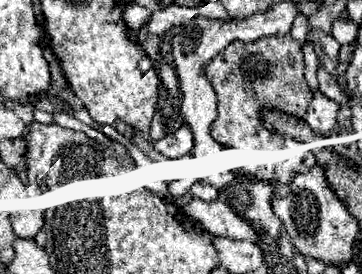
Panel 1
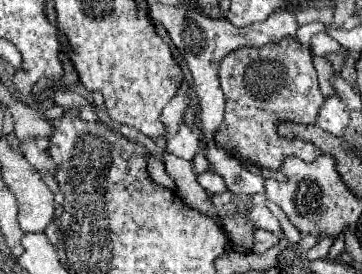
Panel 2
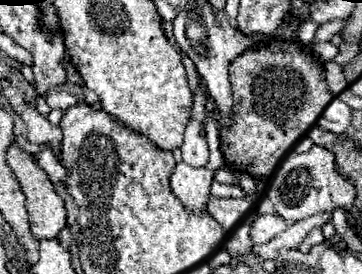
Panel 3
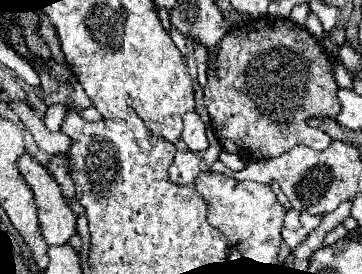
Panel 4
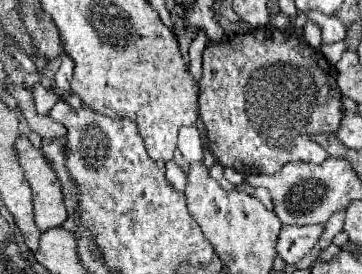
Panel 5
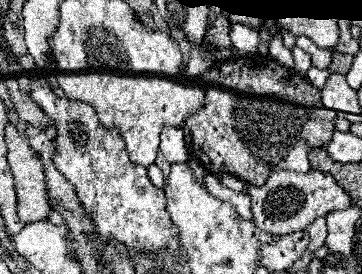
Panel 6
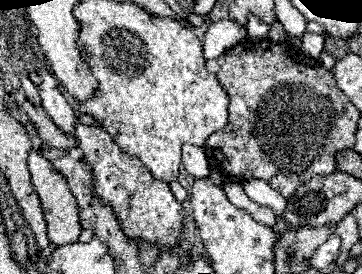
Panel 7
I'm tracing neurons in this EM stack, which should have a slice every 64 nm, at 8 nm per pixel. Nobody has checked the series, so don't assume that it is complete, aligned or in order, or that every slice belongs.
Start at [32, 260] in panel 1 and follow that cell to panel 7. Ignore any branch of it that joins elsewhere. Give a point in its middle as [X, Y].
[90, 270]

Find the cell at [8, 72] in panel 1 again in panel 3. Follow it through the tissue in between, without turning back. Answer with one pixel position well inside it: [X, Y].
[15, 10]

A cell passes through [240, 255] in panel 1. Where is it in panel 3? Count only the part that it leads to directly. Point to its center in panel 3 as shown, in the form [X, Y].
[269, 226]

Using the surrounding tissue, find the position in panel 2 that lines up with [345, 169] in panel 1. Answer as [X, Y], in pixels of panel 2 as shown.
[349, 161]

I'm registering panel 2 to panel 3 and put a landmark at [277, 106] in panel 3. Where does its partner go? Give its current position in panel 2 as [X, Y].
[268, 97]

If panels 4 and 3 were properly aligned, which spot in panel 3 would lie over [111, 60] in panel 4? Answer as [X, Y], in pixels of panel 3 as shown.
[114, 55]

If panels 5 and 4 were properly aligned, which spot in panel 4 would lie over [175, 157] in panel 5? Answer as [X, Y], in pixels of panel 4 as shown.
[182, 150]

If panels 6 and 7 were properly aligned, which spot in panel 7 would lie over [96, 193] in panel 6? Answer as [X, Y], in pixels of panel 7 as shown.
[119, 209]

